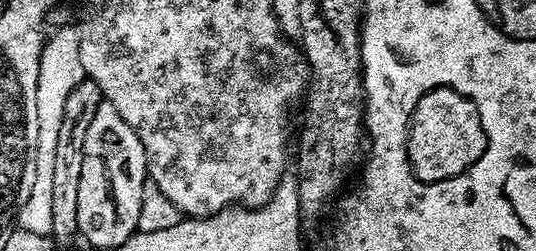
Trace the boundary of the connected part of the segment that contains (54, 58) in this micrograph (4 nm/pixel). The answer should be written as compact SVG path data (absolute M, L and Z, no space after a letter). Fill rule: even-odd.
M75 25L58 29L45 41L41 54L40 76L37 77L36 116L37 154L35 183L28 200L18 210L16 219L19 229L33 234L49 235L52 226L53 162L56 157L57 133L60 132L61 117L68 95L76 84L85 81L86 73L80 57L80 36Z

